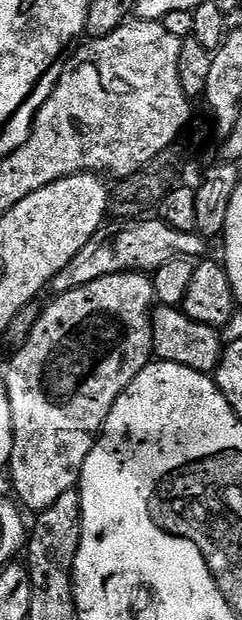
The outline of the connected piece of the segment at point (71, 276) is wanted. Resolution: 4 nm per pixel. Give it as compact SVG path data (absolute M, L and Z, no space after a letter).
M137 218L120 226L113 236L104 236L103 231L94 234L51 282L53 293L69 292L78 286L86 286L103 276L118 274L119 272L142 272L151 274L158 270L158 266L166 266L166 262L174 262L174 258L186 258L196 262L207 257L209 241L199 232L187 232L186 230L174 230L164 220L159 218Z

